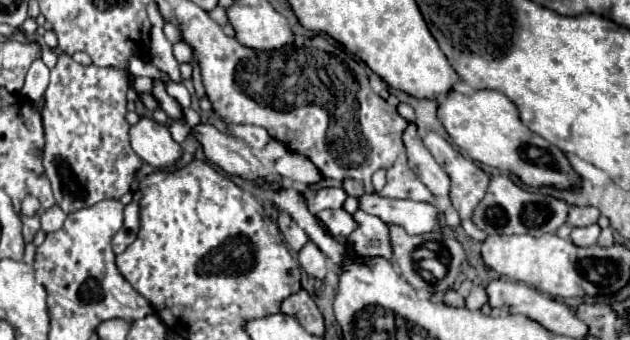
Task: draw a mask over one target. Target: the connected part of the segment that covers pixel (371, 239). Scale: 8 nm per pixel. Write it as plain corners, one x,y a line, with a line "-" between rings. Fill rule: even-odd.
357,211
353,217
357,217
359,229
351,235
351,251
359,257
373,257
381,255
385,259
391,259
389,249
389,233
385,233
385,225
379,217
369,215
365,211

